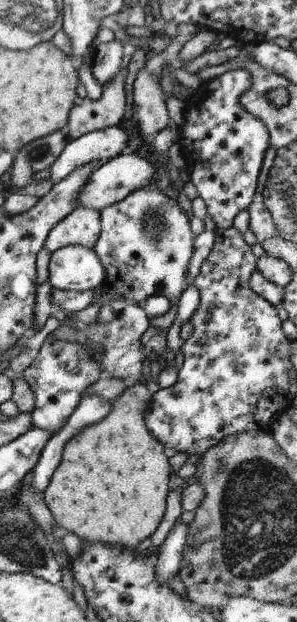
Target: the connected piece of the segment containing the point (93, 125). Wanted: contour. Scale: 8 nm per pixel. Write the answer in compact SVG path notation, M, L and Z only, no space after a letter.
M120 68L117 76L102 88L99 99L78 99L70 111L69 122L64 129L69 140L121 124L126 112L125 105L128 103L124 91L126 74L127 69Z

